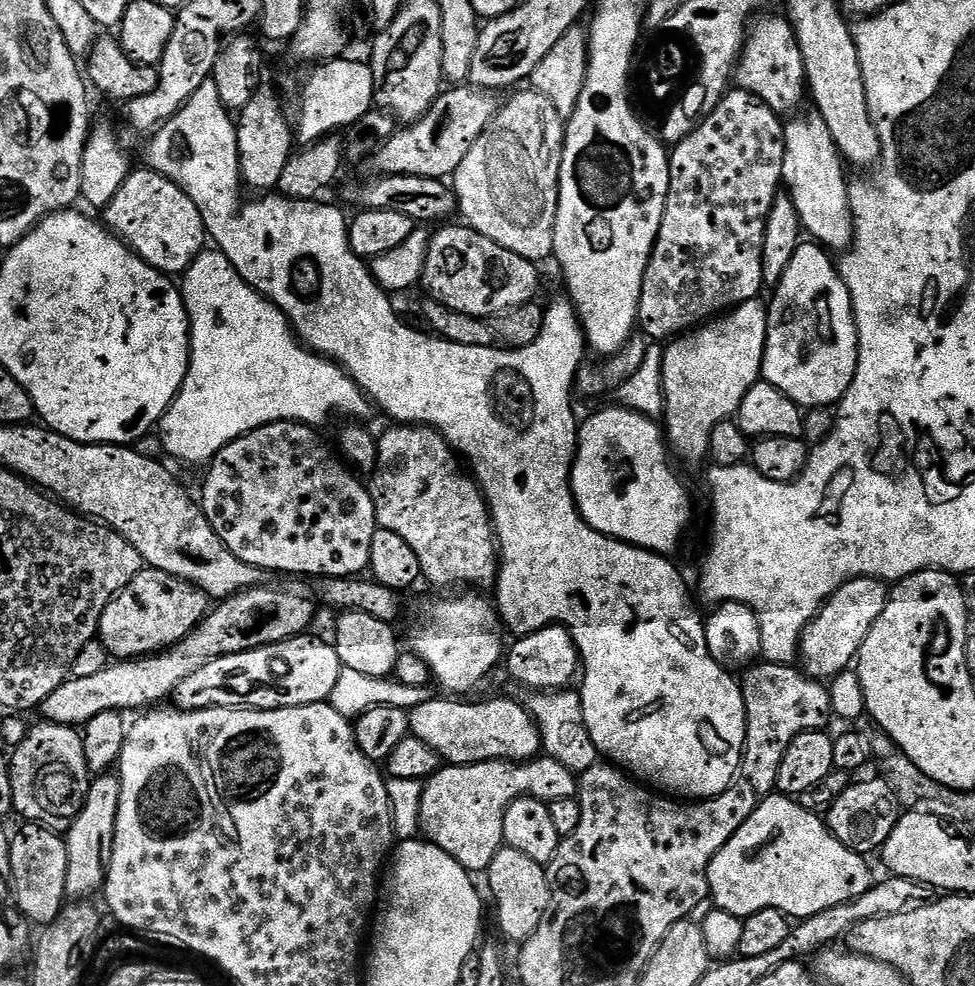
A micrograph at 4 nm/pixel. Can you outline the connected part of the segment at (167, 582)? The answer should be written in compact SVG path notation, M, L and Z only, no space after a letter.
M145 567L106 606L98 639L116 660L143 658L163 652L186 638L210 611L210 597L200 588L157 568Z

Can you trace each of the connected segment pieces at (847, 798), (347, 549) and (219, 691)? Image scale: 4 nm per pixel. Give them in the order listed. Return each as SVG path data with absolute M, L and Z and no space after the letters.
M881 778L875 780L857 779L846 790L842 790L842 794L838 794L838 798L834 801L826 813L826 823L828 829L834 834L834 838L838 838L838 842L842 842L842 846L846 846L851 852L858 852L861 856L871 857L871 852L879 853L883 849L884 844L890 838L890 834L894 834L894 826L900 820L902 809L898 802L898 798L894 796L893 790Z
M283 420L255 428L254 431L238 437L234 442L227 444L207 465L208 477L204 480L204 489L201 490L200 496L198 495L198 503L203 508L210 526L214 526L214 534L218 534L218 538L222 538L222 542L230 550L230 554L234 554L234 558L242 558L242 562L246 562L250 566L258 566L269 574L293 572L296 576L316 576L315 578L330 576L356 578L369 571L370 542L374 539L378 527L372 493L366 487L365 481L363 484L359 480L361 477L335 451L332 453L328 449L327 442L316 432L319 431L315 427L297 424L294 420Z
M312 634L295 636L270 646L230 654L202 666L195 674L190 674L174 693L175 707L181 712L193 712L203 708L254 708L257 712L275 708L297 708L307 704L323 704L331 701L332 691L338 683L342 665L336 653L335 643L315 640Z

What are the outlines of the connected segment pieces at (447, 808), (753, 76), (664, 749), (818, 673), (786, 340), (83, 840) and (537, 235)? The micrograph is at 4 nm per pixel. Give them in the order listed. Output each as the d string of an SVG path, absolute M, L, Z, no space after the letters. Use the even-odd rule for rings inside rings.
M541 754L534 760L513 762L510 760L487 760L477 764L453 764L441 767L423 781L422 810L420 811L420 832L428 843L446 850L458 866L462 866L469 874L487 873L490 862L494 862L494 854L502 847L504 839L504 819L506 810L518 798L529 796L535 800L551 802L576 796L578 792L577 773L571 772L562 762L553 756Z
M764 14L751 25L744 41L744 51L734 69L734 80L743 91L754 94L770 110L777 114L795 113L795 108L806 100L806 81L804 79L804 59L796 41L792 25L783 15Z
M204 84L198 86L198 90L194 90L194 94L188 101L180 107L178 114L174 114L168 121L157 128L155 132L151 133L150 139L152 140L148 144L148 160L146 160L147 167L151 168L152 171L162 174L170 182L174 182L181 188L186 195L190 198L190 202L194 202L194 206L198 206L198 214L202 214L202 222L204 223L205 233L210 237L215 247L225 256L227 260L234 266L234 270L238 270L238 274L243 280L245 280L250 287L254 290L258 290L266 299L279 310L284 313L288 318L288 323L292 326L292 331L296 333L301 344L305 348L316 353L317 356L324 356L328 360L332 360L334 363L339 364L341 368L347 372L351 380L353 380L359 388L361 388L368 397L369 401L373 405L376 404L385 412L386 415L392 419L397 425L411 424L413 426L423 426L426 428L433 428L435 432L439 432L443 436L445 442L449 444L453 452L459 454L466 461L467 467L470 469L471 475L474 477L477 484L480 485L480 490L484 494L484 501L488 504L488 510L492 514L492 527L496 533L496 543L498 545L498 575L494 585L494 603L496 610L500 614L501 621L509 633L513 637L519 638L526 634L534 634L538 630L542 630L546 626L551 624L558 624L562 628L567 628L572 640L576 644L576 650L580 653L580 663L582 665L582 680L584 676L584 688L582 687L582 710L584 711L584 721L586 722L586 730L590 734L590 738L594 742L597 753L605 761L611 762L616 766L623 766L625 769L630 770L631 775L635 777L637 781L643 782L649 789L655 790L657 793L663 794L669 798L683 798L688 802L699 802L702 800L712 800L716 796L721 796L731 786L732 781L735 780L737 772L740 771L740 759L744 757L744 743L746 742L746 710L744 709L744 695L740 689L737 677L729 669L723 668L714 657L710 654L708 649L708 643L706 642L706 634L704 633L706 624L700 616L696 613L696 608L692 605L692 600L688 597L688 588L684 585L684 576L671 564L667 555L658 552L648 552L644 548L637 548L634 544L626 544L623 540L613 540L611 536L604 536L598 530L594 530L590 525L582 518L582 514L576 508L576 500L572 497L572 464L576 460L576 441L578 439L578 419L572 413L572 392L574 393L574 385L576 382L576 376L580 373L582 365L585 363L586 357L586 341L584 339L584 329L580 327L580 317L576 314L576 307L572 305L571 300L567 298L561 298L556 300L552 305L547 305L544 314L544 325L541 328L541 333L538 334L538 338L534 342L530 342L524 348L518 348L515 350L505 350L503 352L500 346L493 346L487 348L486 346L458 346L454 342L449 340L439 339L427 331L421 330L419 332L416 328L411 328L402 317L396 313L396 308L392 305L393 297L389 293L384 291L382 286L378 286L378 282L372 276L371 267L366 263L365 257L354 254L354 250L350 246L350 238L348 237L348 226L350 223L349 217L343 216L336 208L331 208L328 204L319 204L319 199L312 200L292 200L287 199L280 194L268 194L263 198L256 198L260 200L248 200L244 204L244 192L245 189L242 187L242 181L240 179L240 155L238 154L238 138L236 137L236 124L230 117L229 109L225 108L222 98L216 99L216 102L212 104L212 88L206 87Z
M858 576L845 582L800 633L798 656L802 661L804 675L828 682L839 672L849 671L859 657L866 634L870 634L870 626L874 626L874 622L878 622L878 614L886 610L889 591L885 581L875 580L873 576Z
M802 242L786 266L786 274L775 285L768 310L768 337L764 347L763 379L790 397L801 409L839 405L858 366L856 316L852 313L852 296L840 277L833 257L815 242Z
M100 774L89 783L86 802L72 819L64 845L66 846L66 890L76 902L84 902L103 889L108 880L108 867L114 850L114 830L118 818L118 802L122 798L119 775Z
M533 90L519 92L512 94L517 96L501 103L500 111L488 123L486 130L482 130L478 142L470 146L470 154L462 158L462 166L458 166L450 184L456 194L459 215L464 215L463 223L467 227L522 258L541 262L553 255L552 231L560 193L560 167L566 124L549 98Z

